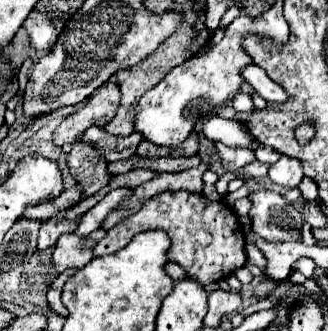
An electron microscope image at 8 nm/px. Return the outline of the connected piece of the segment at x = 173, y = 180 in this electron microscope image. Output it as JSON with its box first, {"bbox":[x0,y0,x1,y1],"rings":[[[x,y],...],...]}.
{"bbox":[103,164,209,230],"rings":[[[199,164],[197,168],[189,168],[189,170],[183,170],[183,172],[159,174],[157,178],[145,182],[145,186],[139,186],[135,198],[125,202],[125,206],[119,206],[117,210],[113,210],[113,214],[109,214],[109,218],[103,222],[103,228],[109,230],[121,218],[127,218],[133,212],[137,212],[143,202],[147,202],[149,198],[153,198],[153,196],[157,196],[165,190],[185,190],[185,192],[191,192],[191,194],[201,194],[203,192],[201,176],[207,170],[209,170],[209,164]]]}

